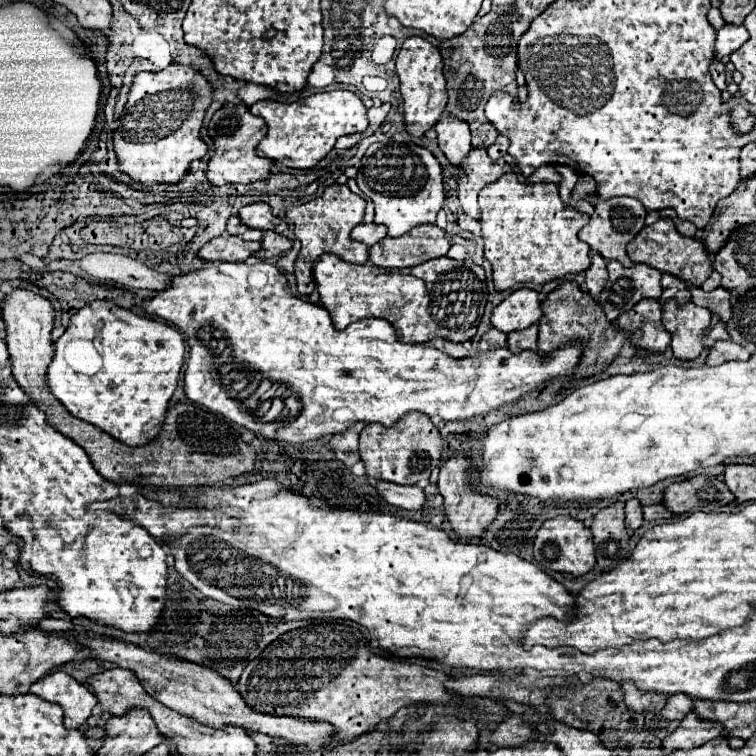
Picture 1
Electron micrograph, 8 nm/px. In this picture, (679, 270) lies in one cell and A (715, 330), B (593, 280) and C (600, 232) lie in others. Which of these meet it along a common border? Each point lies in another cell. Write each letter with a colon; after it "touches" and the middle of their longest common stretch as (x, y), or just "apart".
A: apart
B: apart
C: touches (628, 244)

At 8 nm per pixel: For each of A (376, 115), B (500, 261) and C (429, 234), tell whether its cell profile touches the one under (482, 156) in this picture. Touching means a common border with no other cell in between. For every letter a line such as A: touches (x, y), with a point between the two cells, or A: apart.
A: apart
B: touches (484, 187)
C: apart

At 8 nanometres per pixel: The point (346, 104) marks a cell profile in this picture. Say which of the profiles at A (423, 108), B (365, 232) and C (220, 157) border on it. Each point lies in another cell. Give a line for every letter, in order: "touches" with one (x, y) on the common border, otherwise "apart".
A: apart
B: apart
C: touches (258, 154)

